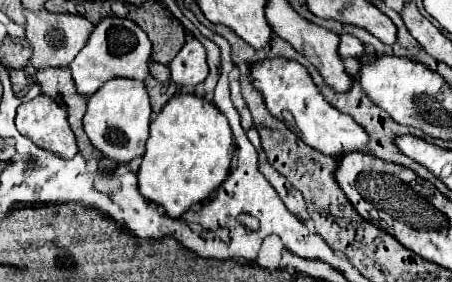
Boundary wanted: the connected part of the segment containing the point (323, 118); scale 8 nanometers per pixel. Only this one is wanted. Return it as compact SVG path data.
M285 57L263 59L251 65L249 79L253 87L263 95L263 101L271 111L271 115L281 119L283 109L289 109L293 113L295 125L299 129L299 137L313 149L331 157L341 157L351 151L367 149L367 143L369 143L367 133L349 115L339 113L339 109L335 109L331 103L325 101L325 97L321 97L309 71L301 63L287 61Z

